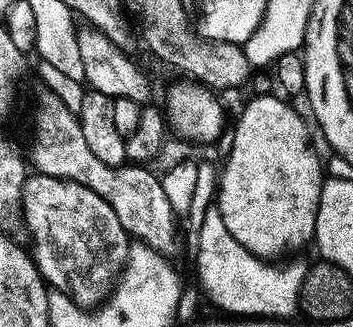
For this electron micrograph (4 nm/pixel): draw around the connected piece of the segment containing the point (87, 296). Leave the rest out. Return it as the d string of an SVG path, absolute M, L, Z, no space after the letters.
M28 175L23 184L21 220L31 235L29 252L44 281L54 291L63 292L88 310L100 305L108 296L127 262L129 237L117 222L113 206L72 180L52 176Z

